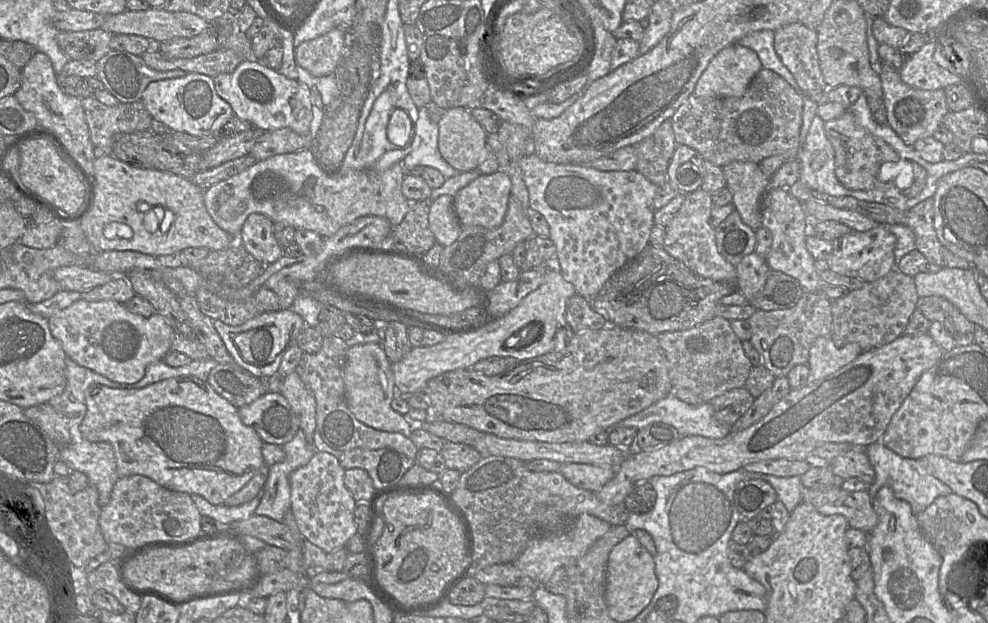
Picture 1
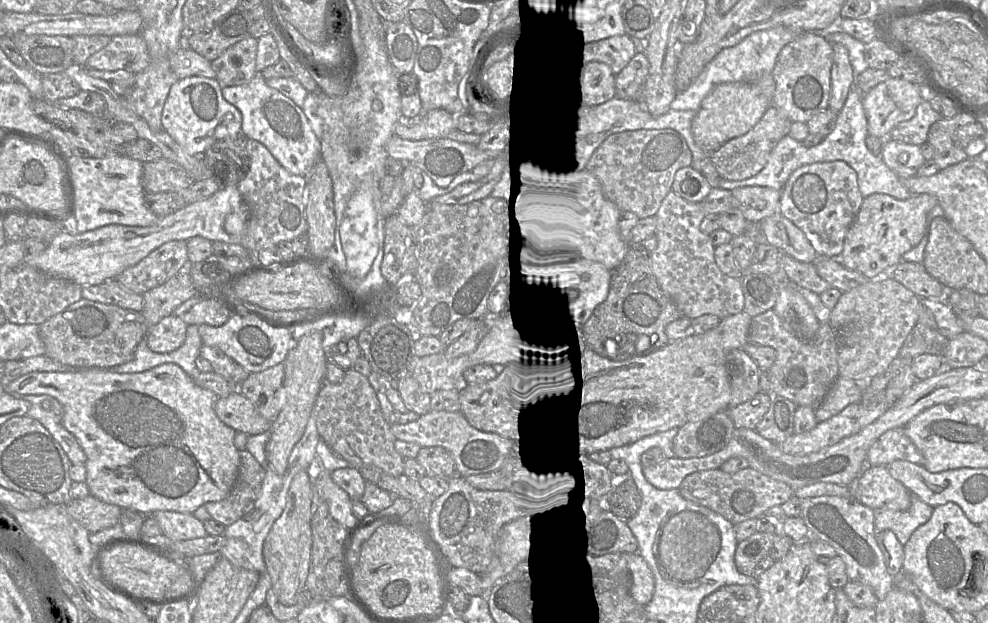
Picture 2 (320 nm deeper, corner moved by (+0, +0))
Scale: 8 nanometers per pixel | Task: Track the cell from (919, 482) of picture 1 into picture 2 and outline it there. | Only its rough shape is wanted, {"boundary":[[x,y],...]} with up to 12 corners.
{"boundary":[[911,495],[905,511],[874,510],[874,532],[891,530],[904,547],[932,506]]}

